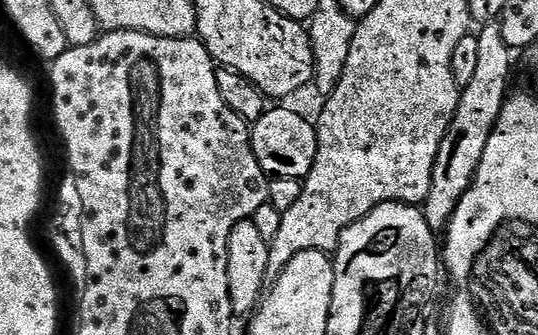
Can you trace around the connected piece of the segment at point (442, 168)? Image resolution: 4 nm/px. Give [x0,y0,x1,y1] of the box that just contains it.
[421,22,513,234]

